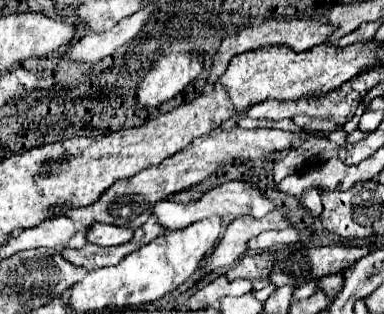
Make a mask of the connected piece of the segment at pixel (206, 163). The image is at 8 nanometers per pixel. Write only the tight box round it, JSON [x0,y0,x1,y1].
[70,127,326,229]

